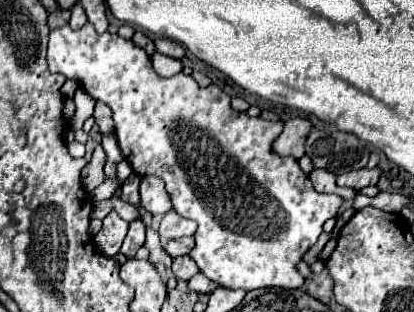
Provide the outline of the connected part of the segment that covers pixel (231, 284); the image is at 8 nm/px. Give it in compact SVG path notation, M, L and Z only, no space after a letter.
M86 22L80 30L70 30L70 26L64 26L64 28L58 28L58 30L50 30L50 42L48 42L48 54L46 54L46 60L48 60L48 68L50 72L60 72L64 74L66 78L78 78L80 80L80 86L88 90L88 94L96 100L102 100L106 102L110 108L112 108L112 118L114 118L114 124L116 124L116 140L120 144L120 150L122 150L122 156L124 160L132 166L132 170L138 174L138 176L158 176L166 182L166 190L170 194L170 200L172 200L172 208L184 216L184 218L190 218L190 220L196 220L198 222L198 230L194 234L194 248L190 250L190 258L198 264L200 272L204 276L208 276L212 282L224 286L224 288L232 288L232 290L256 290L256 288L300 288L304 284L304 276L298 272L298 264L302 262L304 254L308 252L310 246L316 244L318 236L322 234L322 226L328 218L334 218L338 214L338 208L342 206L342 198L336 196L336 194L318 194L308 178L308 174L302 172L302 168L298 166L298 160L296 158L282 158L274 152L272 144L274 140L280 136L282 128L284 128L284 122L278 120L278 122L270 122L270 120L264 120L264 118L250 118L246 112L238 112L230 106L230 96L218 88L216 84L210 84L206 88L200 88L192 76L186 76L186 74L176 74L172 78L160 78L154 68L152 68L152 62L150 62L150 56L140 48L136 46L132 40L124 40L120 38L118 34L98 34L94 30L94 26L90 22Z

